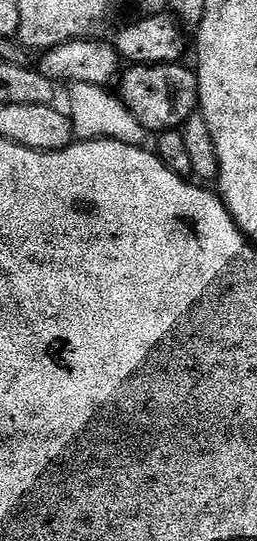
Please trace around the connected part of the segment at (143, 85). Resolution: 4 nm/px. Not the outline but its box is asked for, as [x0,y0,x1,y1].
[116,62,199,132]

